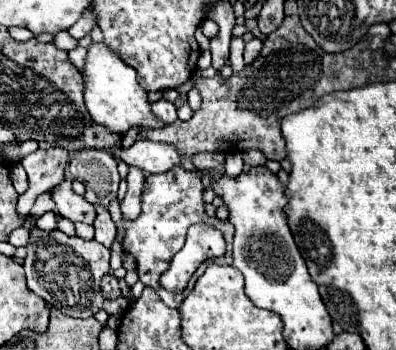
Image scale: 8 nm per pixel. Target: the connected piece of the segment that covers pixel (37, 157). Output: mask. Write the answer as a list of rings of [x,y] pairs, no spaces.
[[[39,148],[21,160],[21,166],[29,176],[29,190],[19,196],[17,202],[19,216],[29,214],[37,194],[49,192],[53,186],[63,182],[67,160],[69,160],[69,152],[65,148],[49,148],[49,150]]]

